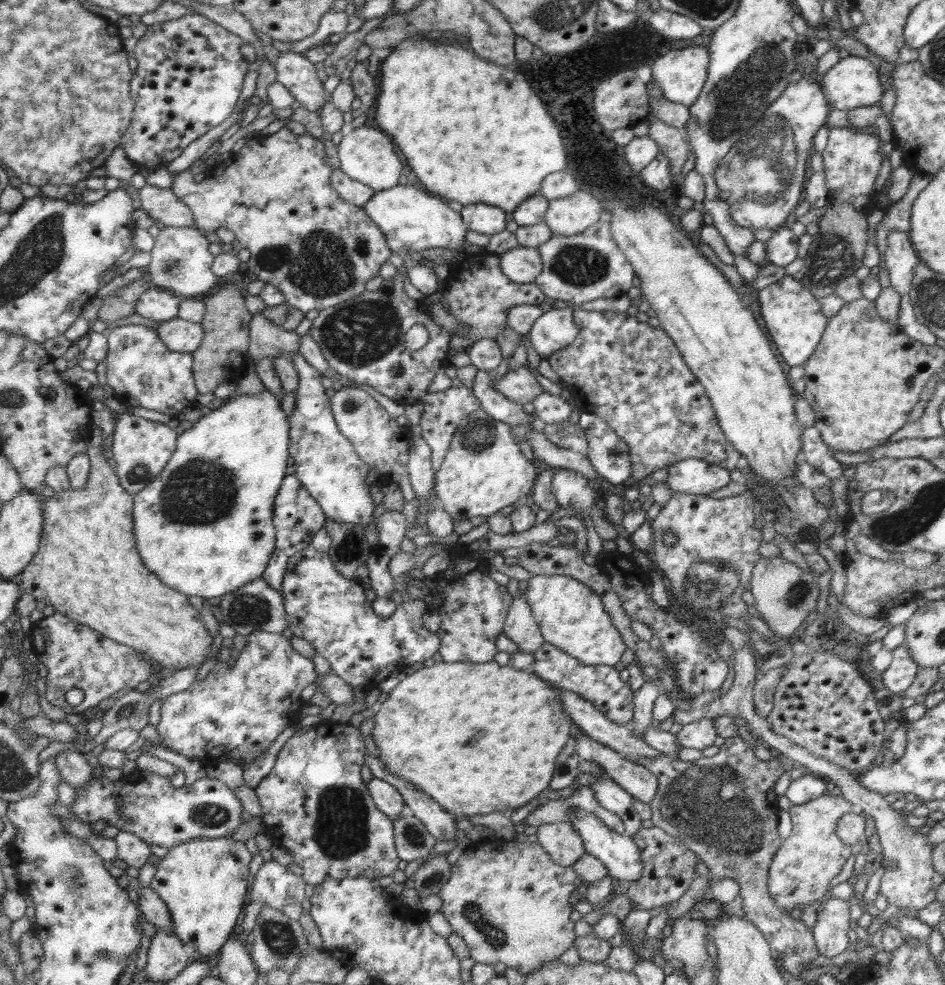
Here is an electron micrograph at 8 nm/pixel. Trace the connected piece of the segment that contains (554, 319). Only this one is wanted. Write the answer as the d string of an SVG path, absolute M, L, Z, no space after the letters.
M572 307L546 308L546 311L530 328L530 344L540 358L574 342L578 336L578 326L574 324Z

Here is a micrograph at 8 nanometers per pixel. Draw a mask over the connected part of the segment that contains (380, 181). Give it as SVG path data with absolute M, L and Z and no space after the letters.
M368 126L347 130L342 141L337 145L338 157L342 163L340 170L352 180L369 186L375 192L394 188L402 176L402 160L394 152L394 142L384 131Z

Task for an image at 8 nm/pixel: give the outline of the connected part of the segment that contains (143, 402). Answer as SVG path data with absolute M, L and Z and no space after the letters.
M140 324L117 326L107 334L105 358L108 384L122 405L142 407L177 417L198 396L194 381L192 353L170 350L156 329Z

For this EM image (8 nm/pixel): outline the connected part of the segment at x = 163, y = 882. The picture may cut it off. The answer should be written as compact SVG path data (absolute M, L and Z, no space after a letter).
M198 837L190 839L187 843L173 846L165 857L156 860L156 874L150 884L166 903L172 921L174 921L175 935L182 944L189 944L200 954L200 958L208 958L228 940L233 934L238 916L244 907L244 898L248 892L248 865L252 860L252 854L246 848L245 842L237 841L230 837L217 839Z

